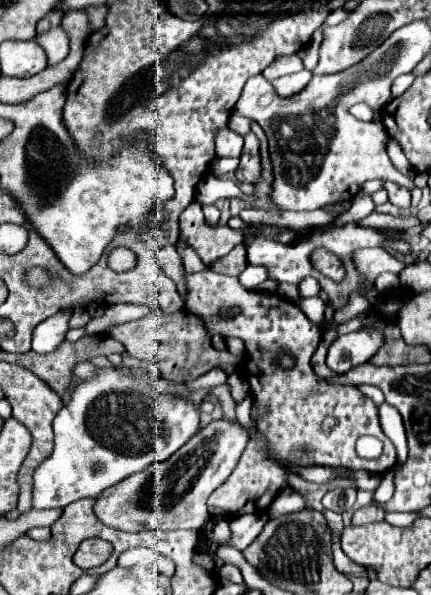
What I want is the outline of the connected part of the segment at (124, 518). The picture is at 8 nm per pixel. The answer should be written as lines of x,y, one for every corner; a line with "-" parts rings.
213,420
207,424
203,430
199,430
179,452
175,452
169,460
157,462
149,468
149,472
139,472
135,476
129,476
127,480
115,484
115,488
107,488
107,492
101,492
95,498
95,516
117,530
123,532
141,532
141,530
159,530
159,532
169,532
169,530
179,530
179,528
197,528
203,530
203,526
209,522
209,512
207,512
207,498
209,494
221,486
229,474
233,472
233,466
239,462
239,456
247,444
249,438
249,428
241,426
239,422
231,420

